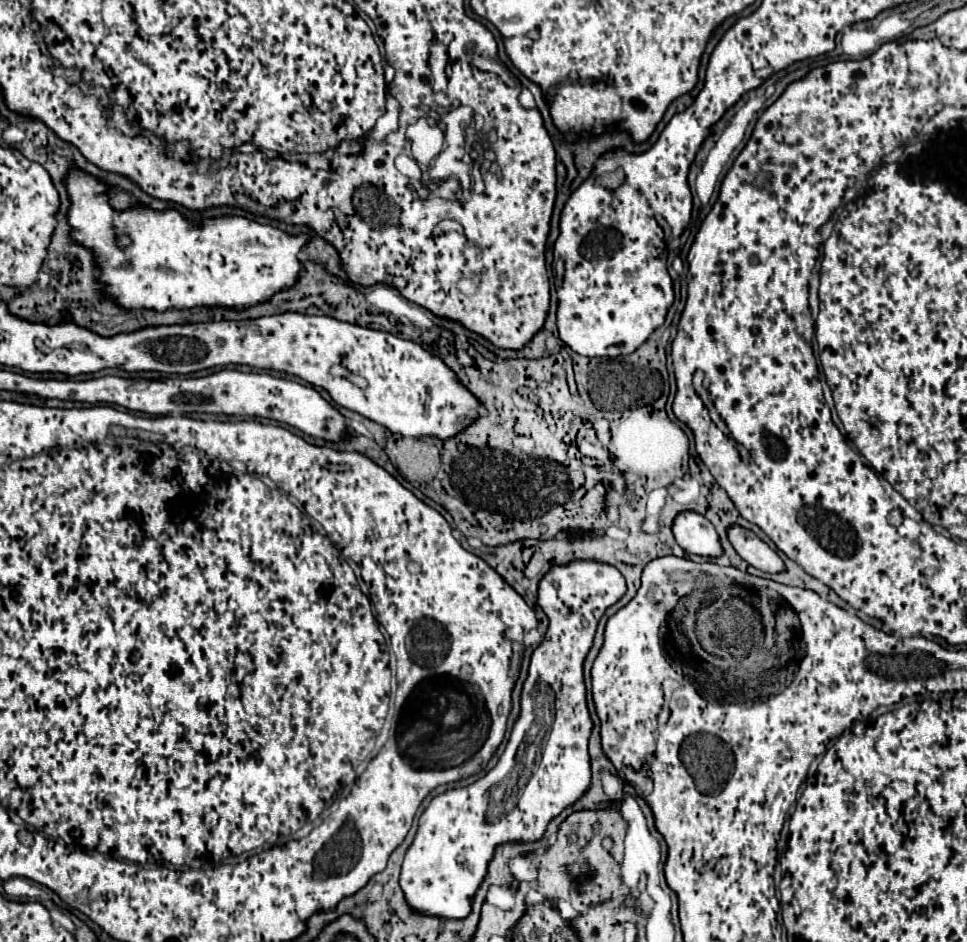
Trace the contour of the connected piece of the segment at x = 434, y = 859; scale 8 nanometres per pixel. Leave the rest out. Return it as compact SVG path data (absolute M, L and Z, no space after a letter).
M571 561L567 565L555 565L539 581L537 605L549 619L547 633L539 647L531 655L527 679L521 689L521 711L511 729L505 751L497 765L487 771L479 781L467 787L449 789L431 799L427 809L419 817L417 835L405 853L401 869L401 889L407 903L423 913L437 917L463 919L471 911L471 897L485 877L487 863L493 857L495 845L503 841L537 841L543 837L547 823L559 815L567 805L575 803L589 787L591 767L587 741L593 729L589 717L585 683L583 683L583 661L589 653L595 637L597 623L607 607L617 603L625 593L623 575L609 563L599 561Z

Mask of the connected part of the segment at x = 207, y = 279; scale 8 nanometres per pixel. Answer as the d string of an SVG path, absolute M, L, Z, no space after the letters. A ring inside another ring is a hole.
M71 171L71 173L67 175L67 189L69 189L69 197L71 197L71 209L69 209L69 225L73 227L71 237L73 237L77 243L81 243L81 245L85 245L85 247L91 247L91 249L97 253L99 279L107 285L107 287L105 287L105 293L109 293L111 297L115 297L115 301L117 301L121 307L125 307L125 309L141 309L141 307L145 307L145 309L155 309L155 311L167 311L167 309L171 309L171 307L175 307L175 309L191 309L191 307L201 307L201 305L203 305L203 307L221 305L221 307L245 309L245 307L251 307L251 305L255 305L255 303L267 301L267 299L269 299L275 291L279 291L279 289L291 287L291 285L295 283L297 275L299 275L299 267L301 267L301 265L299 265L297 253L299 253L299 249L307 243L307 239L309 239L307 235L291 237L291 235L279 231L279 229L275 229L275 227L271 227L271 225L259 225L259 223L249 221L249 219L245 219L245 217L219 217L219 219L205 221L203 227L197 229L197 227L189 225L189 223L185 221L185 217L183 217L181 213L173 211L173 209L171 209L171 211L161 211L161 213L157 213L157 211L151 211L151 209L147 209L147 207L135 207L135 209L123 211L123 213L117 213L117 211L113 211L113 209L109 207L109 203L107 203L107 197L105 197L107 185L101 183L101 181L97 181L95 177L83 173L83 171ZM115 235L127 235L127 237L129 237L129 245L127 245L125 249L119 249L119 247L115 245ZM123 261L129 261L129 263L131 263L131 269L121 269L121 263L123 263Z

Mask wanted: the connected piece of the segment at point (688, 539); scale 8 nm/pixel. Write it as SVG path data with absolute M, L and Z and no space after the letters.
M683 511L673 519L671 531L677 543L693 555L717 557L723 553L713 525L695 511Z

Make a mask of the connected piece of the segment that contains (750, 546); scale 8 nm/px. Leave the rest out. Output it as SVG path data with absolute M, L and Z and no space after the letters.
M729 525L727 537L733 549L739 553L739 557L745 559L755 569L761 569L767 573L779 573L785 569L781 557L767 543L763 543L753 531L741 525Z

